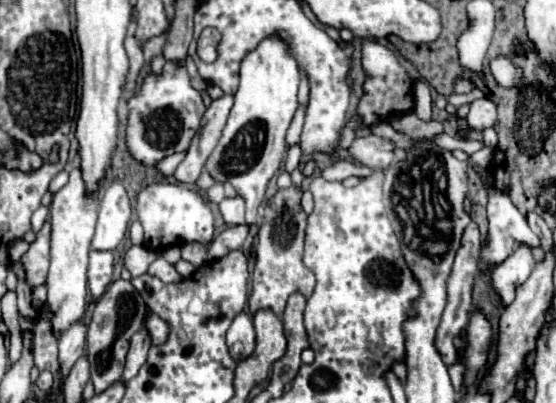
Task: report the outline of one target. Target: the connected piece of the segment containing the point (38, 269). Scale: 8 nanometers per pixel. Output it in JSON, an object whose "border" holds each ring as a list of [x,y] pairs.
{"border":[[[44,222],[40,232],[36,234],[36,240],[30,244],[30,250],[22,256],[30,288],[44,284],[48,274],[48,262],[50,262],[50,222]]]}

